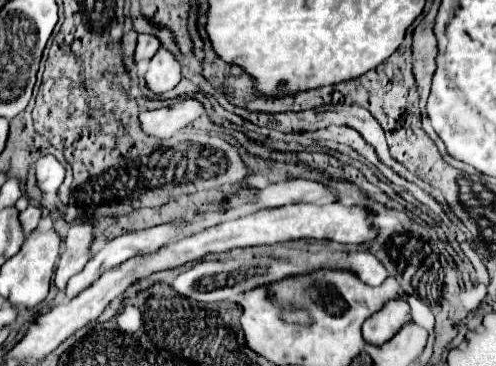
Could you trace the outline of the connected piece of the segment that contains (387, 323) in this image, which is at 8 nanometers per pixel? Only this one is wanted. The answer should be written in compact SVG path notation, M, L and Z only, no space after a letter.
M388 300L382 310L372 314L364 326L362 336L368 344L384 344L396 336L404 324L412 322L410 306L404 300Z

